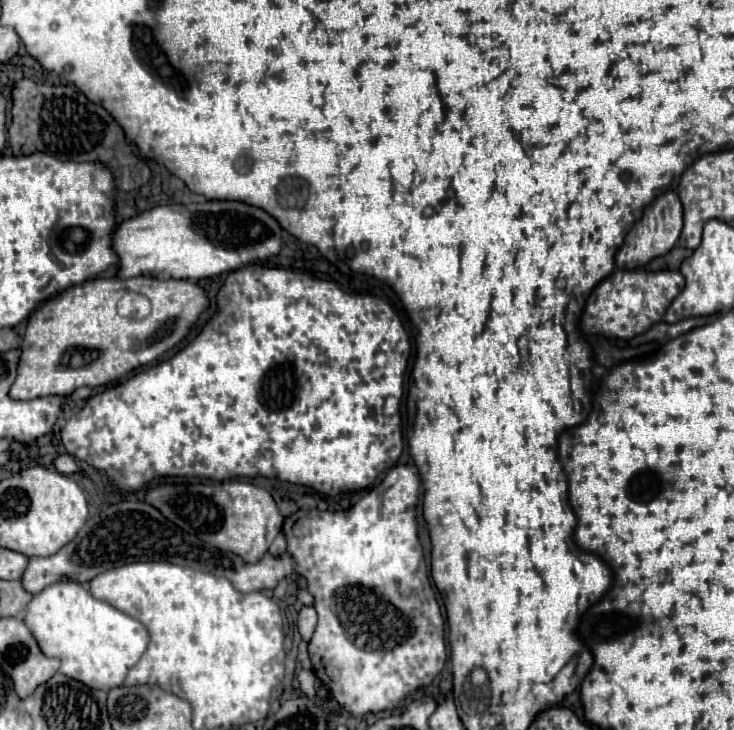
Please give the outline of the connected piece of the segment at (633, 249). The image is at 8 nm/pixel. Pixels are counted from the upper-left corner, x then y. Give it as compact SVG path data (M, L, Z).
M676 192L660 194L660 198L656 198L656 202L652 202L652 206L648 206L648 210L644 210L644 216L640 218L640 222L636 222L636 226L632 226L632 230L628 232L624 246L616 254L616 266L624 268L624 270L638 270L638 268L646 266L650 260L670 252L670 248L676 244L680 232L682 232L682 204L680 204Z

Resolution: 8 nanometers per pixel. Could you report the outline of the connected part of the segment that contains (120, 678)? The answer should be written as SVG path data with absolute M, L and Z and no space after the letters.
M70 580L50 584L34 594L26 604L24 622L32 630L40 650L50 658L60 658L62 674L104 692L122 686L128 670L148 646L148 630L142 622L94 598L82 584Z

